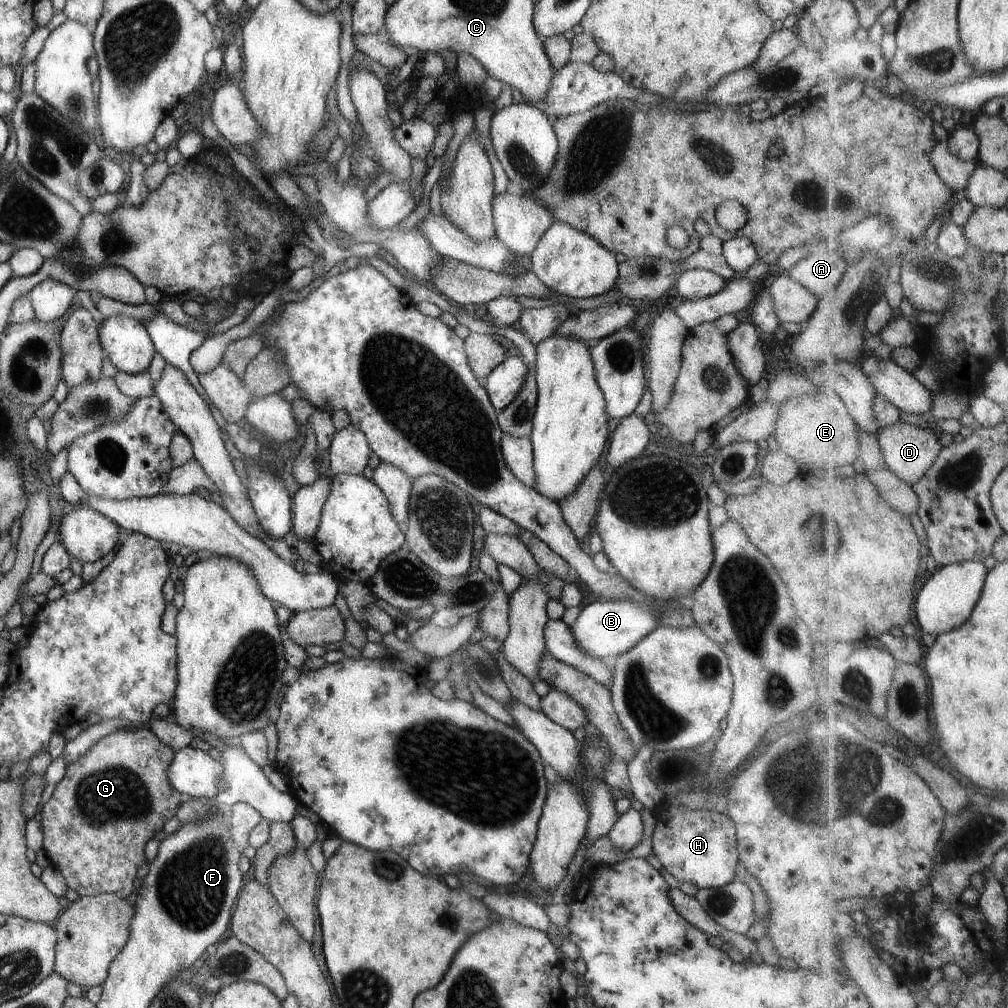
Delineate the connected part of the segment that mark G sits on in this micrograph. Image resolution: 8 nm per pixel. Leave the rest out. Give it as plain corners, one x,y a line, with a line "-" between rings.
119,729
103,735
96,740
86,751
79,755
73,762
67,763
64,768
65,773
61,780
54,786
52,794
46,803
42,805
39,820
42,828
42,849
48,857
49,864
53,865
61,876
65,879
68,890
75,891
79,897
83,895
98,895
101,893
114,894
120,899
127,898
133,890
133,879
137,874
144,870
146,865
143,846
147,840
151,839
154,832
161,831
165,818
174,815
175,809
185,798
180,792
177,792
168,781
166,768
168,762
173,756
174,750
165,746
151,731
147,729

